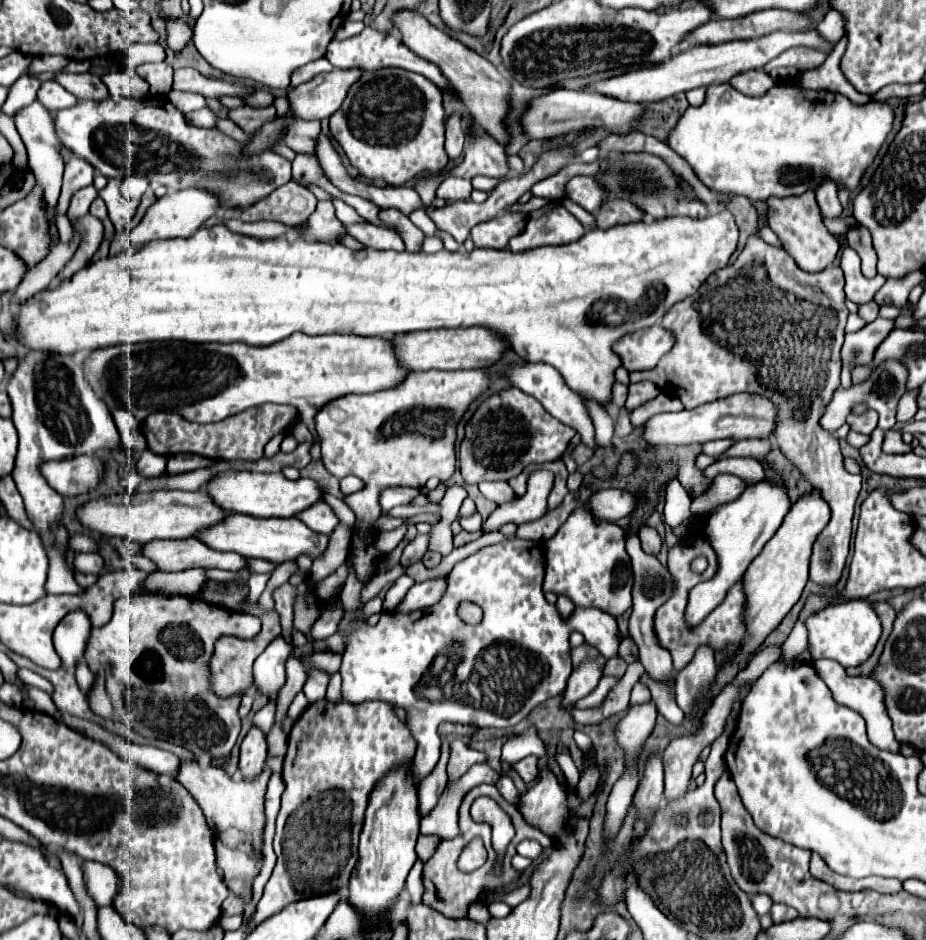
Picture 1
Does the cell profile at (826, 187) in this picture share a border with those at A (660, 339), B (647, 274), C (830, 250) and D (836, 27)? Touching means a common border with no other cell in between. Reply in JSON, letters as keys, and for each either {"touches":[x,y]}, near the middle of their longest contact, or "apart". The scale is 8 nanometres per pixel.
{"A":"apart","B":"apart","C":{"touches":[817,203]},"D":"apart"}

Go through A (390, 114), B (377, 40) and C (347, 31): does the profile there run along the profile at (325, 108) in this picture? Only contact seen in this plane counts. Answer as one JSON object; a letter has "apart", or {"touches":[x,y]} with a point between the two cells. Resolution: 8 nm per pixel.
{"A":{"touches":[346,95]},"B":{"touches":[349,68]},"C":"apart"}

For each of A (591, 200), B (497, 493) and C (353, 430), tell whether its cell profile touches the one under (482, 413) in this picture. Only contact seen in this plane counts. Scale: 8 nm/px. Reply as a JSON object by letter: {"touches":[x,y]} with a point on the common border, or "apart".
{"A":"apart","B":{"touches":[493,480]},"C":{"touches":[455,456]}}

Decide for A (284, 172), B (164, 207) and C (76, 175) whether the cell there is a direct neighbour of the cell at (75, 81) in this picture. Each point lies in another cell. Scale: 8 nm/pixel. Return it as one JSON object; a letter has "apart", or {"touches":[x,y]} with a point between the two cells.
{"A":{"touches":[99,101]},"B":"apart","C":"apart"}

